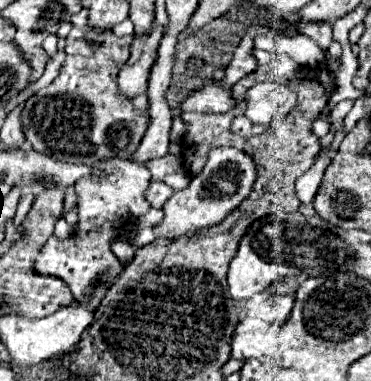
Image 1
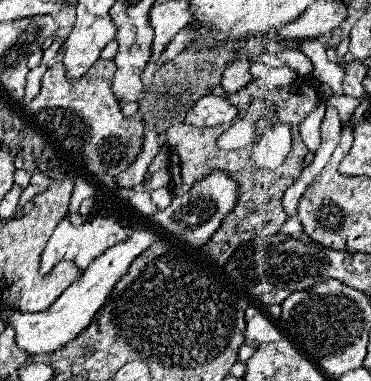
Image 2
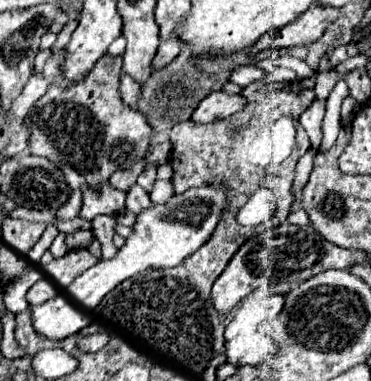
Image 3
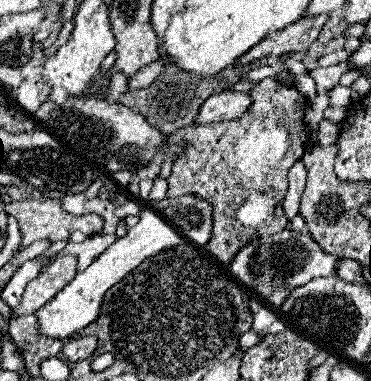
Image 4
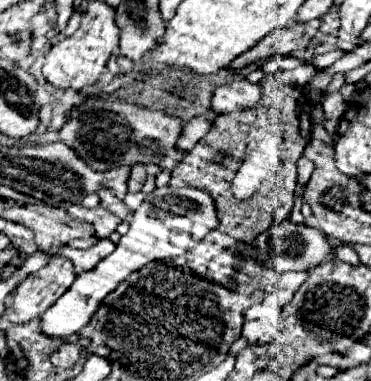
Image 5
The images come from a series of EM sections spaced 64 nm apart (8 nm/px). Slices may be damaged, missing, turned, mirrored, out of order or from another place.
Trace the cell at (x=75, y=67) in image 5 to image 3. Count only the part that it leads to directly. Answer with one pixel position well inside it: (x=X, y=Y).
(x=99, y=26)

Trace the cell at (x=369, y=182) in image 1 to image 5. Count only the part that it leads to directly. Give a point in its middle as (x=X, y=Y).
(x=336, y=202)

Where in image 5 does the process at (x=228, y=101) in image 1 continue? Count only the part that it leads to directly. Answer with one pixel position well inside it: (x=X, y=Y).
(x=238, y=96)

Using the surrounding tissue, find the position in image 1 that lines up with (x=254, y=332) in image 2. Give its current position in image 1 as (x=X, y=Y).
(x=244, y=344)

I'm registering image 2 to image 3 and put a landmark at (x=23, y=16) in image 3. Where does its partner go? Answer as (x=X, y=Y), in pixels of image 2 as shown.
(x=12, y=30)

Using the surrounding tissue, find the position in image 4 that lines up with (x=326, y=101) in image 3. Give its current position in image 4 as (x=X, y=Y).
(x=326, y=102)

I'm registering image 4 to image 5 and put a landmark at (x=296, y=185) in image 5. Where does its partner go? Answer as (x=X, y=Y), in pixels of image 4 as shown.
(x=288, y=195)

